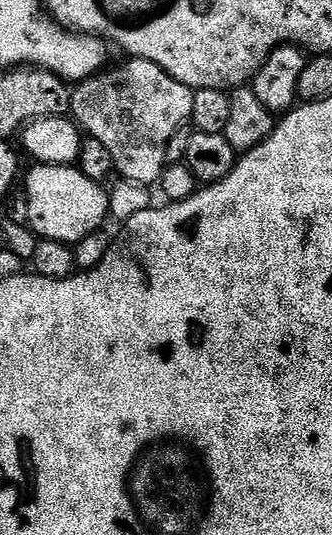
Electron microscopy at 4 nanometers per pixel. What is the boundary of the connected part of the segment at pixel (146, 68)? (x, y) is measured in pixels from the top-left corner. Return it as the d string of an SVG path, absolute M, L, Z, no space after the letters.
M130 58L123 66L110 69L73 87L70 114L89 137L108 147L115 171L125 181L153 187L168 165L168 140L176 128L190 122L194 91L143 58Z

